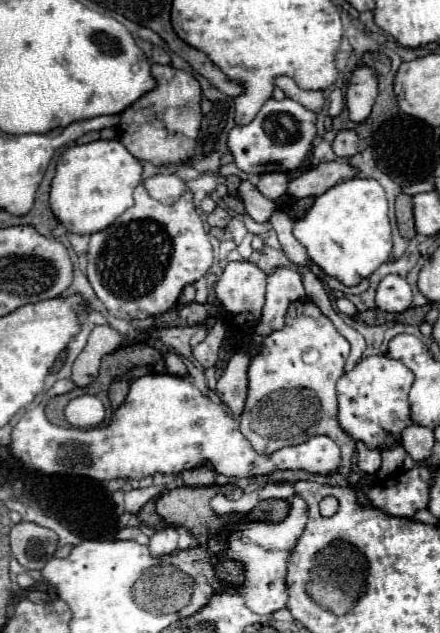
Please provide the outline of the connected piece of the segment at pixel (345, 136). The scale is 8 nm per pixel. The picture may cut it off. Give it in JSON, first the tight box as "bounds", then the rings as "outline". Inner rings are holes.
{"bounds":[332,131,358,157],"outline":[[[340,131],[336,137],[334,137],[334,143],[332,143],[332,149],[338,157],[352,157],[358,153],[358,135],[354,131]]]}

